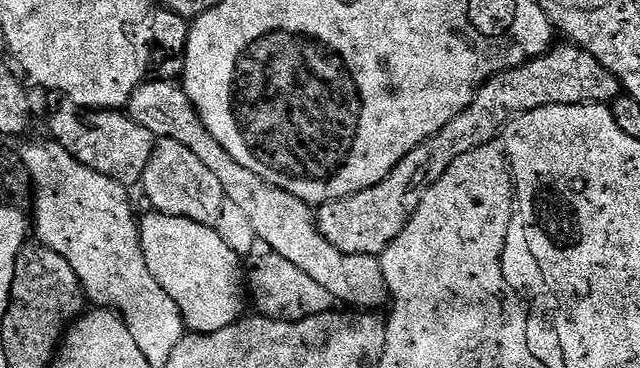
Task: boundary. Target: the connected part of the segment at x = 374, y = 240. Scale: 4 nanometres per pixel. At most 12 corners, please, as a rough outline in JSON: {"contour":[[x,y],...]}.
{"contour":[[570,41],[484,81],[369,189],[318,204],[321,237],[382,256],[457,157],[526,111],[607,105],[617,77]]}

